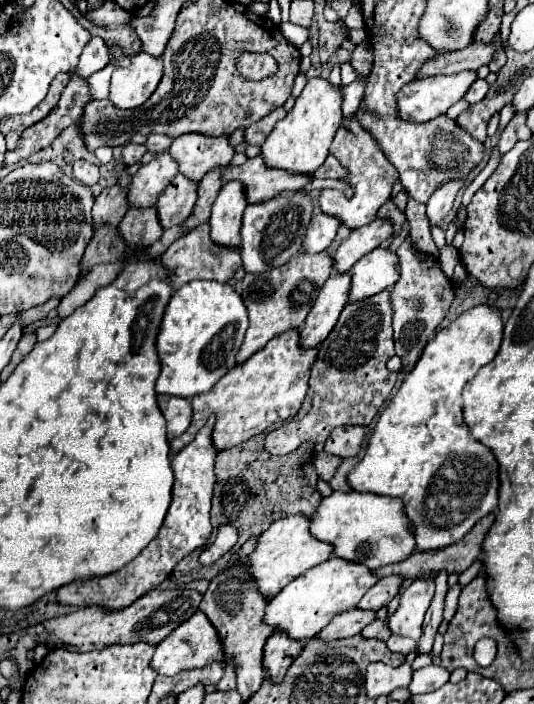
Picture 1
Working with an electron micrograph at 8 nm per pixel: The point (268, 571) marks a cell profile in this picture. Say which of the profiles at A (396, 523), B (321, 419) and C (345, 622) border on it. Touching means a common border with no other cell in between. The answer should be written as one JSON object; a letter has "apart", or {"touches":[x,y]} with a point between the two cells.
{"A":{"touches":[317,539]},"B":"apart","C":"apart"}

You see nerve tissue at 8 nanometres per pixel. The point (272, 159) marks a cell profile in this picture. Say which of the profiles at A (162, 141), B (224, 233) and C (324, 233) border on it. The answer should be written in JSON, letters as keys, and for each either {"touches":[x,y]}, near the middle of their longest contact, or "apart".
{"A":"apart","B":"apart","C":"apart"}

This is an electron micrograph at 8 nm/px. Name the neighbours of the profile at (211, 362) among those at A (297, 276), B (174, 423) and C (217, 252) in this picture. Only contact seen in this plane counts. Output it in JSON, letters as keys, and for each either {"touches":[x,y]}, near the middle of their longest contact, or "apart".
{"A":{"touches":[245,329]},"B":{"touches":[174,395]},"C":{"touches":[200,279]}}

